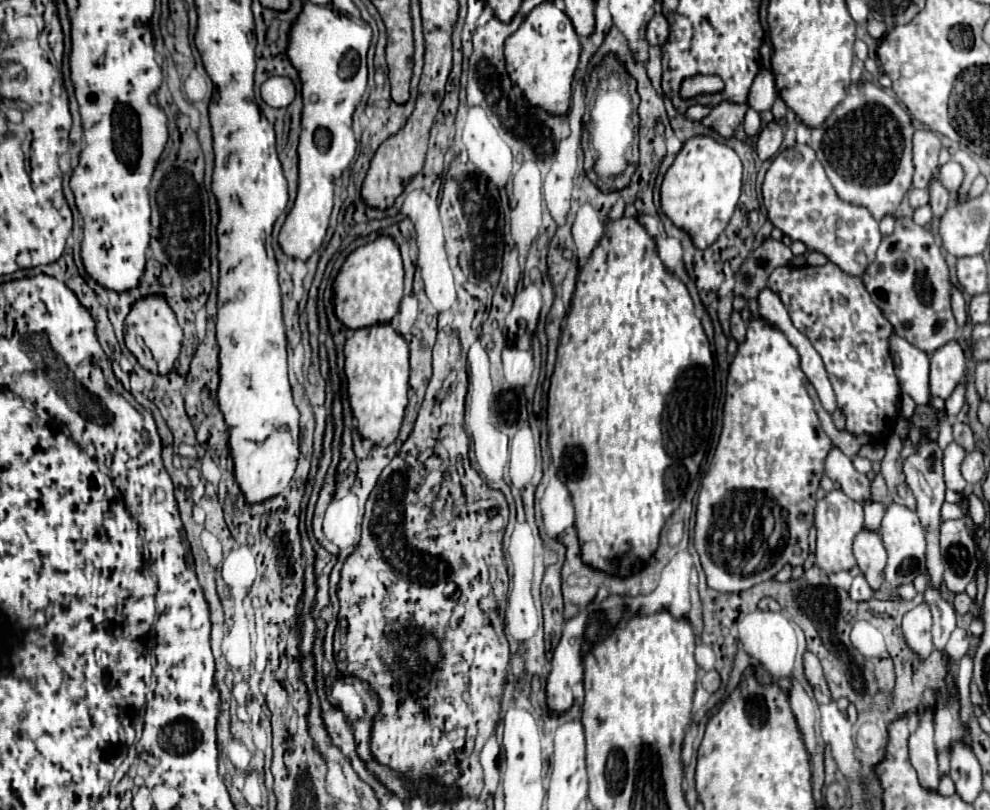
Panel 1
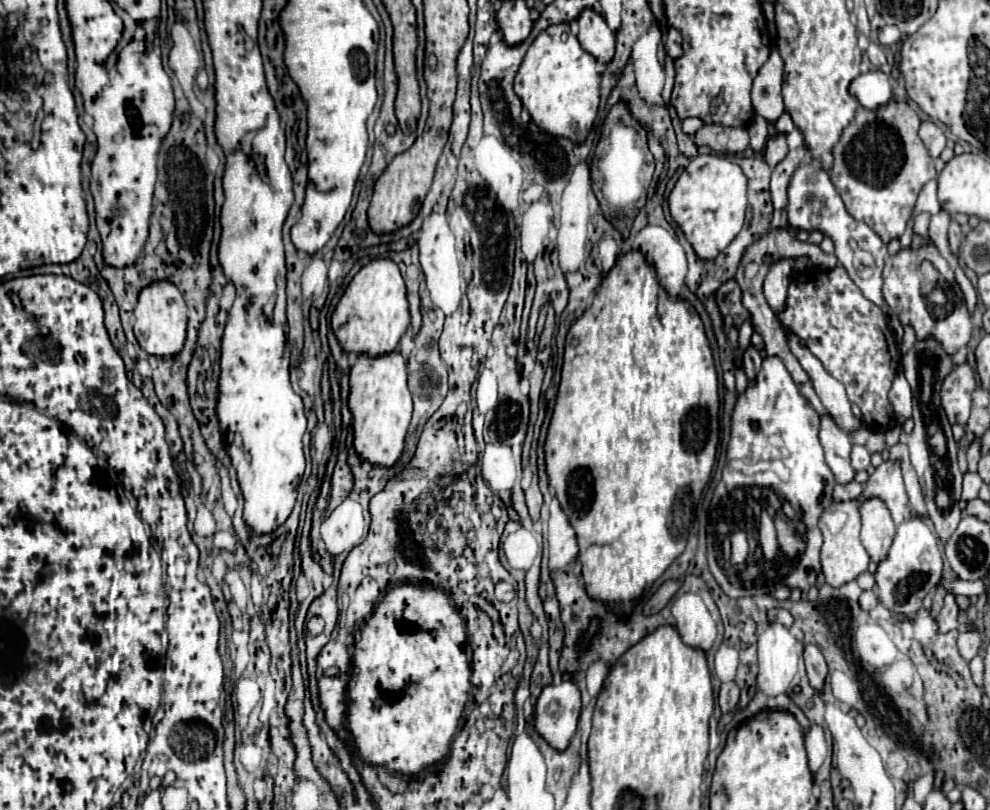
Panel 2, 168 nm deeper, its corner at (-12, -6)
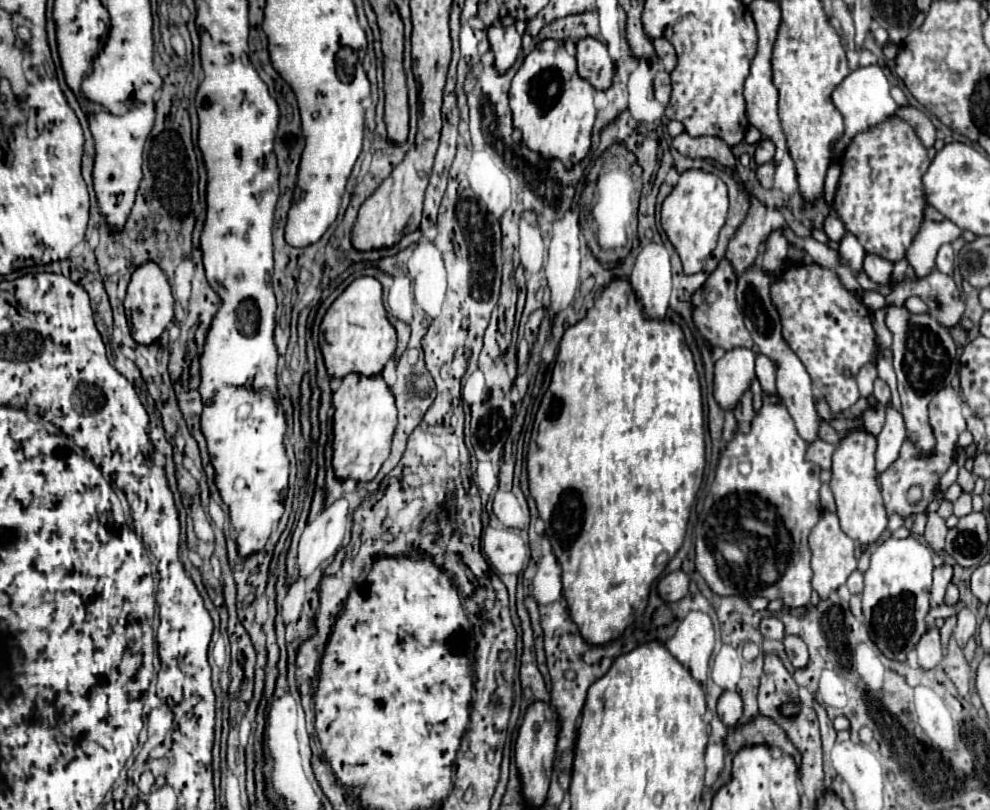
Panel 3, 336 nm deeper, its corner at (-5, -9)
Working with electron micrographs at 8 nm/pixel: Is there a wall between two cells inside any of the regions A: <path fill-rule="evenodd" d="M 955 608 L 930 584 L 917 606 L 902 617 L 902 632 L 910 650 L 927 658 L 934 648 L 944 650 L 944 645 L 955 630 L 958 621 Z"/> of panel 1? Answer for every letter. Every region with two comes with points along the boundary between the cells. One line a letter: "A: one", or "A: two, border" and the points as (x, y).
A: two, border (922, 599), (928, 604), (931, 613), (931, 639), (934, 647)

